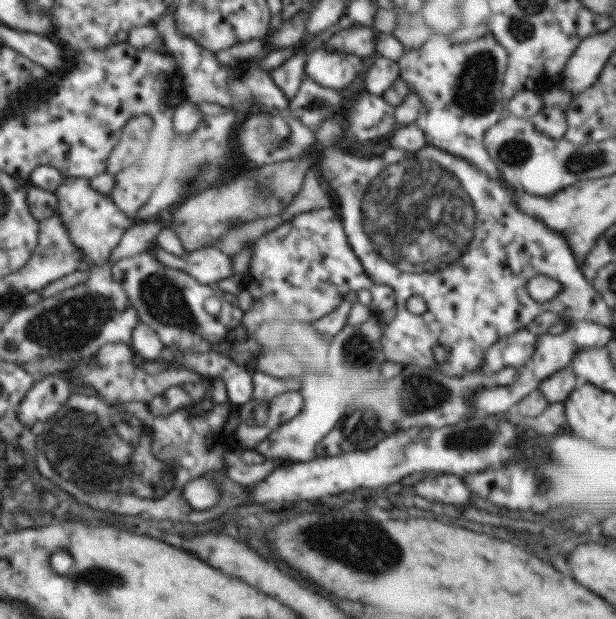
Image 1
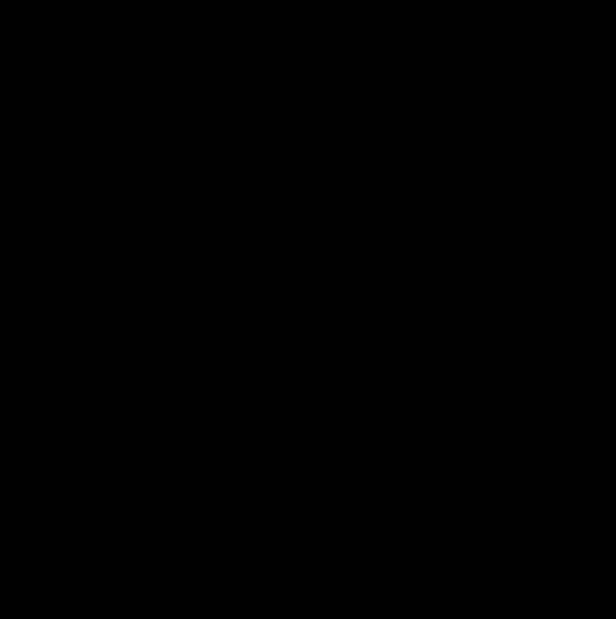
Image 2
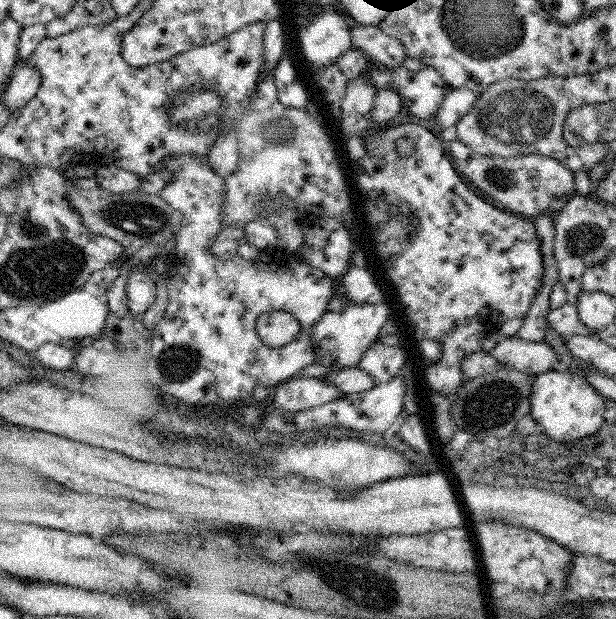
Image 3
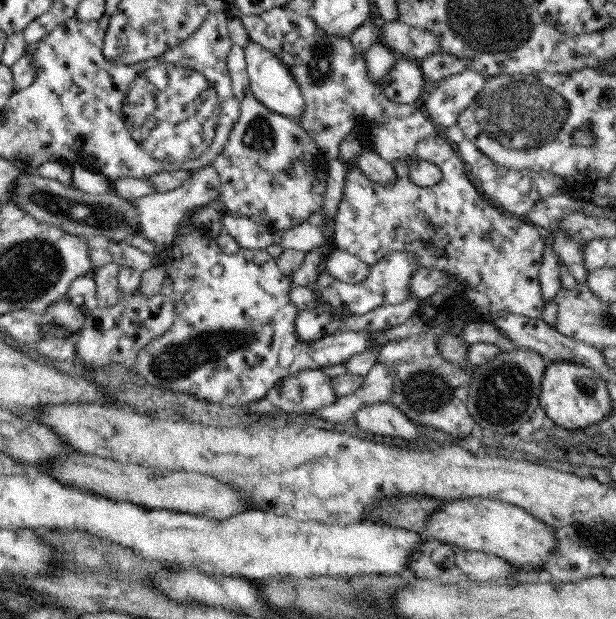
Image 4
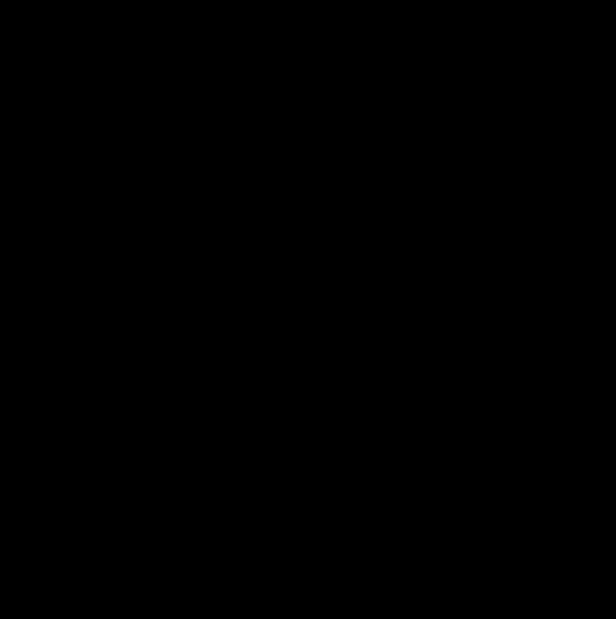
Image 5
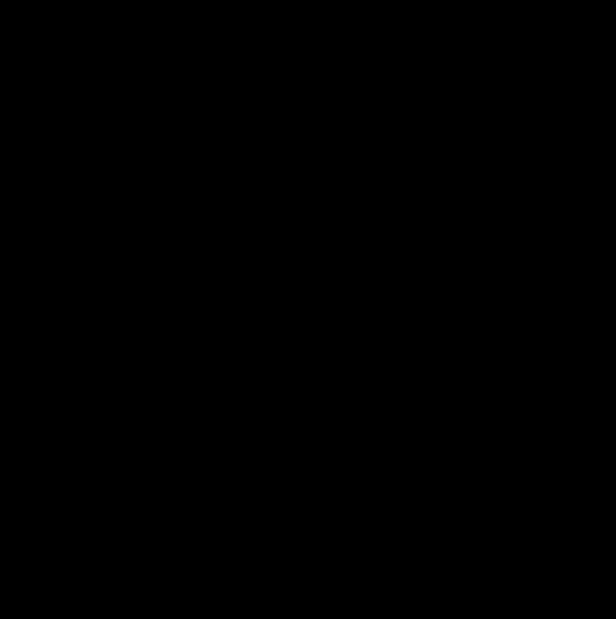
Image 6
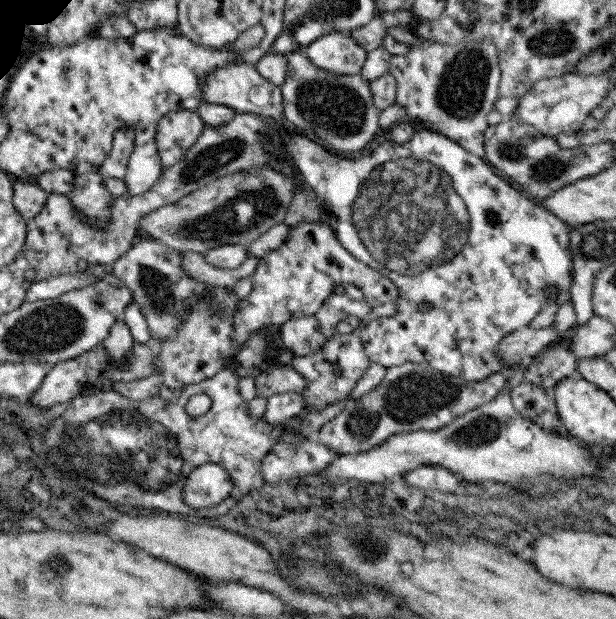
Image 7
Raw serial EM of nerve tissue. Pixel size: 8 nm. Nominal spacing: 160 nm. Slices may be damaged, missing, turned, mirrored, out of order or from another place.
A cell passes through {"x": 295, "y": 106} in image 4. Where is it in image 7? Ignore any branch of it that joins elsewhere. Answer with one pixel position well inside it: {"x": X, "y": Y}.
{"x": 240, "y": 86}

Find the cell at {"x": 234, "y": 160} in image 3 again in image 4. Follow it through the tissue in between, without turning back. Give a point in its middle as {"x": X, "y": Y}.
{"x": 161, "y": 214}

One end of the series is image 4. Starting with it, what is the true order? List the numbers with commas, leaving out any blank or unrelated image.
4, 3, 7, 1

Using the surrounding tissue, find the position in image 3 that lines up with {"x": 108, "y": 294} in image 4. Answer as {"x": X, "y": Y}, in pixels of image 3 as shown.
{"x": 117, "y": 291}

